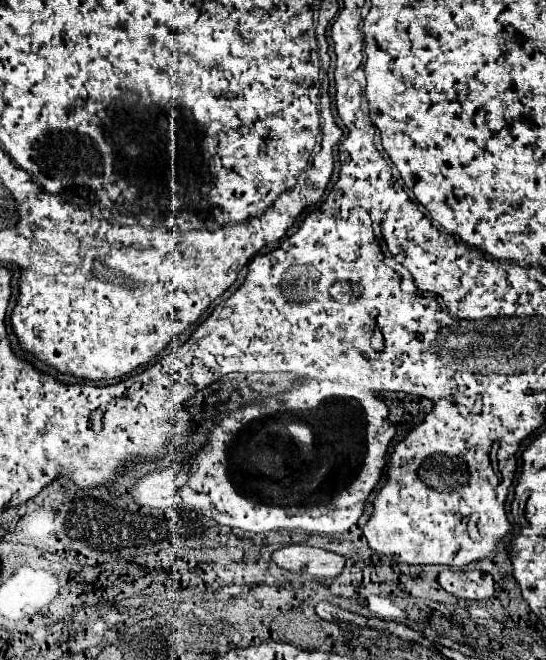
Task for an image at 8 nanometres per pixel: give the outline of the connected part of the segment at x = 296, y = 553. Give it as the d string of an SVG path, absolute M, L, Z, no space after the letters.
M292 544L272 554L272 560L290 572L306 572L310 576L336 576L344 570L346 560L340 554L312 548L306 544Z

